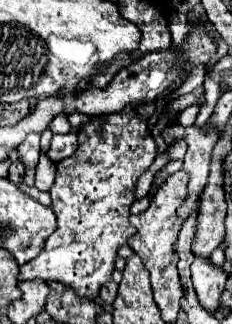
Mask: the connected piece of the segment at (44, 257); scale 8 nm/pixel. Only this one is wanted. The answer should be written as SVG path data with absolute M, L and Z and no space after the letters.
M126 106L120 114L110 116L94 116L90 124L86 124L78 132L78 150L58 162L58 174L54 186L50 188L52 204L50 208L56 214L58 228L46 240L44 250L32 260L20 266L18 280L56 280L64 286L72 288L78 298L96 300L100 296L100 288L112 278L114 262L118 258L120 246L128 244L128 238L136 232L136 228L128 222L130 204L134 202L134 184L140 174L154 162L156 158L156 142L148 130L148 118L140 118L136 108Z

